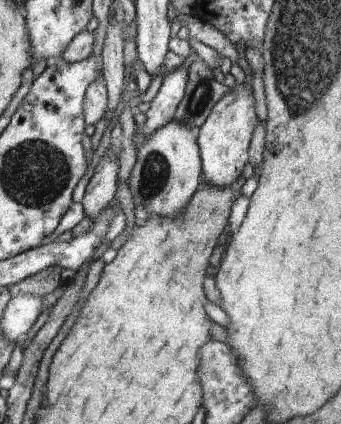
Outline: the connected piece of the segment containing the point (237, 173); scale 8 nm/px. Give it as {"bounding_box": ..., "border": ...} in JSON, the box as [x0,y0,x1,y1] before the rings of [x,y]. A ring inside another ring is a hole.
{"bounding_box":[198,81,258,186],"border":[[[246,81],[244,84],[234,85],[232,90],[216,104],[208,120],[198,130],[205,182],[218,184],[218,186],[230,186],[234,180],[242,176],[242,170],[248,164],[250,140],[258,126],[256,98],[248,90],[248,85]]]}

